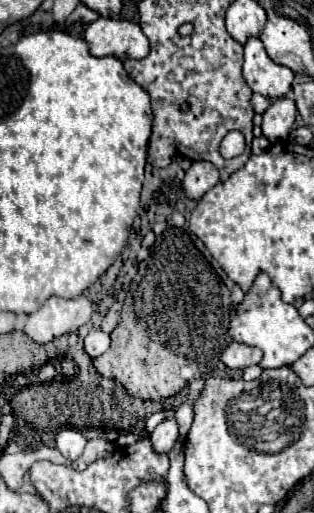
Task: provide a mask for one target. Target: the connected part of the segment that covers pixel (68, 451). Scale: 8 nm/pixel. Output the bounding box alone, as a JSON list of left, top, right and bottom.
[56,428,86,460]

